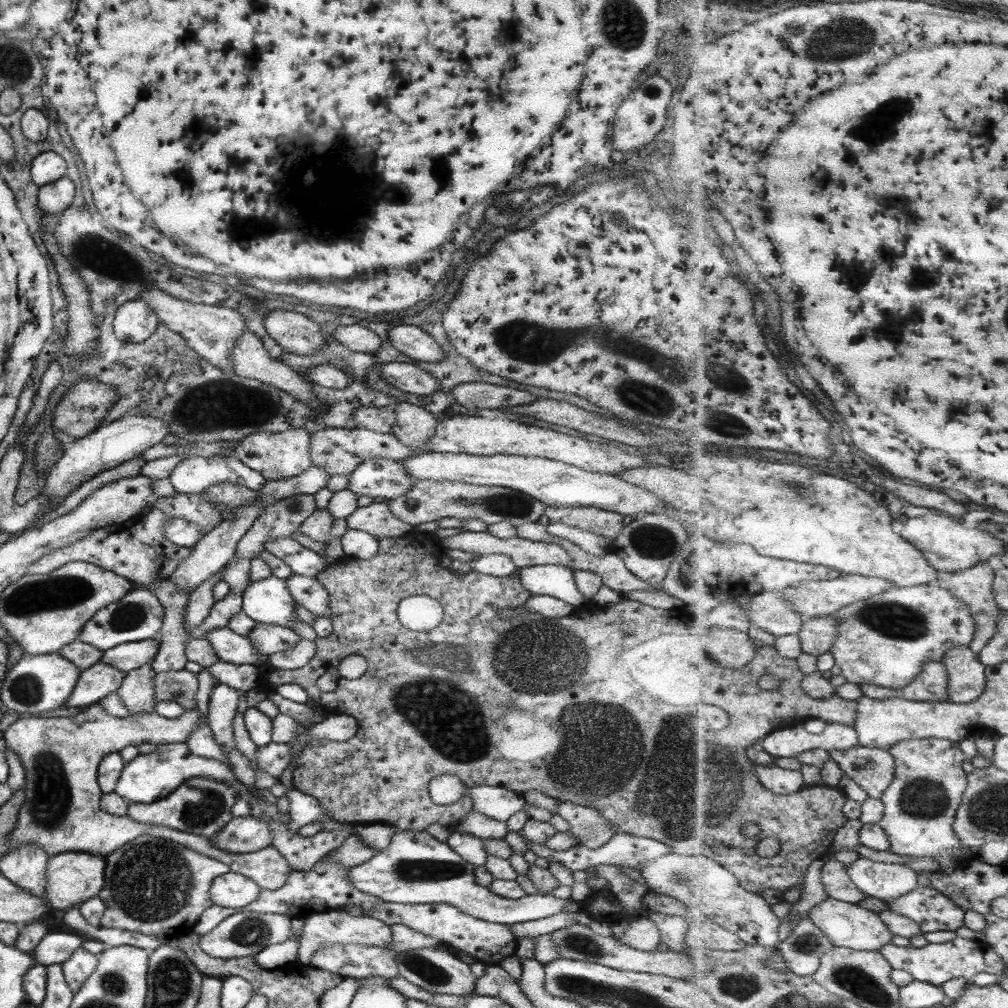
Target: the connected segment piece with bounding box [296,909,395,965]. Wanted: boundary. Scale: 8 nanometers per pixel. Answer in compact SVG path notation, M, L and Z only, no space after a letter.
M339 909L322 910L310 914L305 920L300 936L298 949L296 952L296 960L301 965L308 965L310 956L327 944L361 944L365 946L383 947L392 942L395 928L390 925L383 924L380 920L375 920L367 914L359 916L349 916Z

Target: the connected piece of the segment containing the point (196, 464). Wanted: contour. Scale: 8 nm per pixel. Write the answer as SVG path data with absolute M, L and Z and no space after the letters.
M192 456L179 461L169 475L169 482L175 493L197 494L218 482L230 482L258 491L265 480L234 456Z

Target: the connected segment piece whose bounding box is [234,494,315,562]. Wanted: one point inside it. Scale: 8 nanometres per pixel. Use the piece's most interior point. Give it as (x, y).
(281, 518)

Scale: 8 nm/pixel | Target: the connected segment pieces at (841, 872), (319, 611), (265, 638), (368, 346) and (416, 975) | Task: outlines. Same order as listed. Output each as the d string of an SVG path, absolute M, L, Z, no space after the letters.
M827 857L821 868L821 882L828 897L855 905L865 899L865 894L854 884L846 866L834 857Z
M291 573L284 581L294 602L303 606L307 612L323 617L330 614L327 591L317 582L316 577Z
M256 623L245 637L249 639L255 651L265 656L283 652L295 646L301 639L291 628L261 623Z
M357 324L351 326L337 326L334 328L335 342L341 343L341 346L357 352L366 354L375 354L381 346L381 340L375 335L375 332Z
M427 947L415 950L406 950L396 954L396 963L398 976L405 978L407 982L415 984L423 990L435 994L451 994L462 996L474 990L476 978L470 971L470 966L459 960L448 952L437 950L436 948Z

